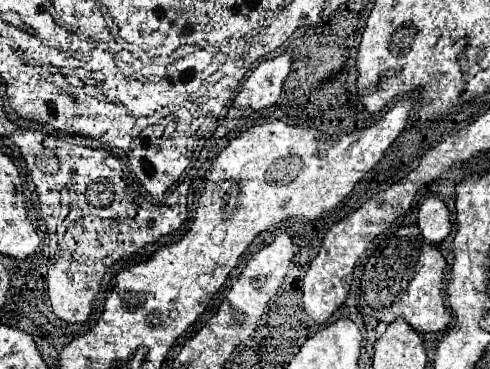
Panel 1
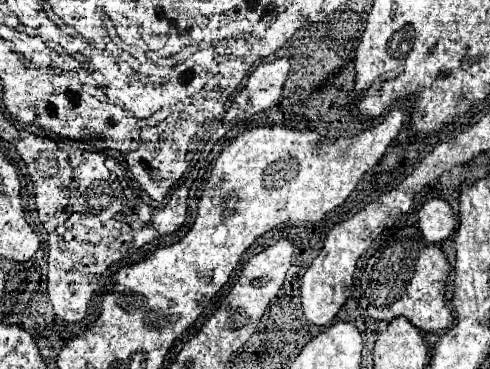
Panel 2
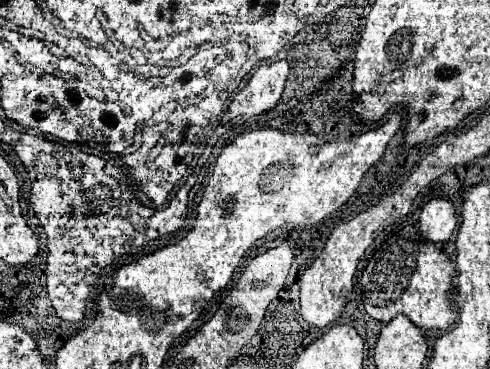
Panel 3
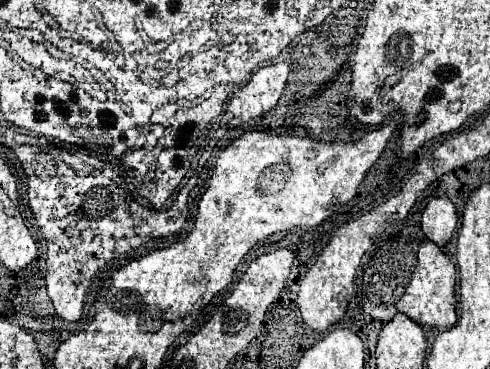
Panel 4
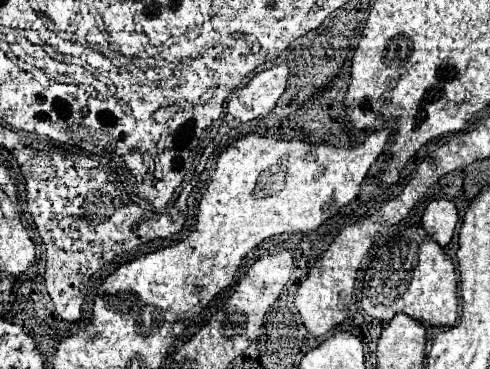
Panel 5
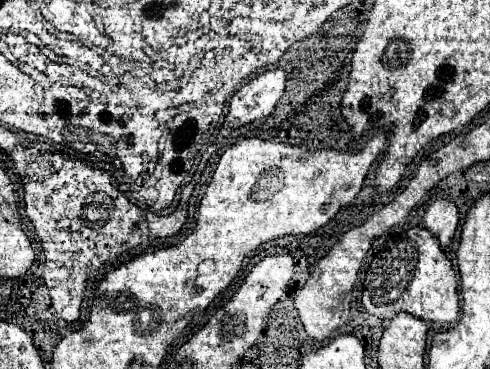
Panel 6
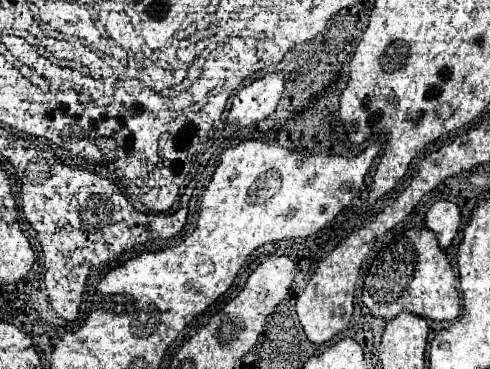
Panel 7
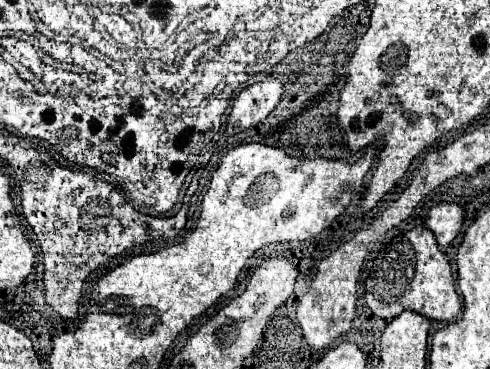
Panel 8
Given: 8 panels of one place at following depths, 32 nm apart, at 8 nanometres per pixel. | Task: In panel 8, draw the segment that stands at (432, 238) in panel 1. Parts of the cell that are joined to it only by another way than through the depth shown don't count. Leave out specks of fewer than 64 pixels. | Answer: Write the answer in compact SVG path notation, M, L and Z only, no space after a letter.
M440 202L432 206L426 218L426 226L434 232L440 248L452 244L452 240L460 234L462 222L464 222L464 210L452 202Z

